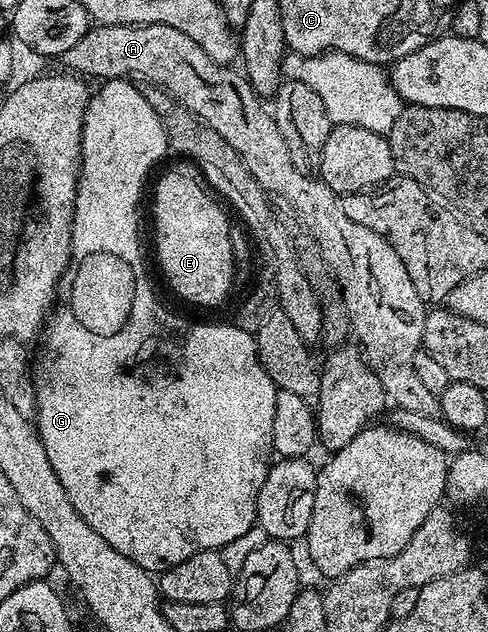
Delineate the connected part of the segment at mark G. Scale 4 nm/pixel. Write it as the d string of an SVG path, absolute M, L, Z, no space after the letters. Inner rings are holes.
M128 79L106 80L100 85L101 93L94 91L89 98L89 109L85 111L83 118L83 134L81 135L81 175L77 177L77 193L75 194L75 206L73 207L73 254L71 257L71 271L67 276L67 286L62 287L59 292L59 303L52 309L47 323L43 329L43 341L45 345L41 348L41 353L36 353L33 369L33 385L35 386L35 398L37 399L37 415L35 417L35 430L43 442L43 450L47 450L47 462L51 462L51 470L59 477L59 482L63 482L63 490L67 490L67 498L71 498L71 506L79 510L83 522L103 538L103 542L108 542L110 546L115 546L119 554L131 558L135 566L139 566L143 571L150 574L160 574L167 571L171 566L179 566L179 562L187 562L191 554L200 552L212 552L227 546L227 542L235 542L235 538L240 538L242 534L247 534L257 524L257 499L259 490L269 473L269 466L274 459L273 439L271 438L271 426L275 423L275 398L279 391L273 379L263 370L259 362L257 353L257 342L254 333L239 330L232 322L225 324L188 324L181 316L176 316L173 312L165 312L163 305L157 301L157 296L153 293L153 288L149 285L149 276L145 273L145 260L141 257L141 240L137 237L137 207L141 204L141 191L145 188L145 179L149 176L149 171L164 158L167 153L165 142L165 127L159 122L159 114L151 110L151 102L147 102L144 91L136 83Z

